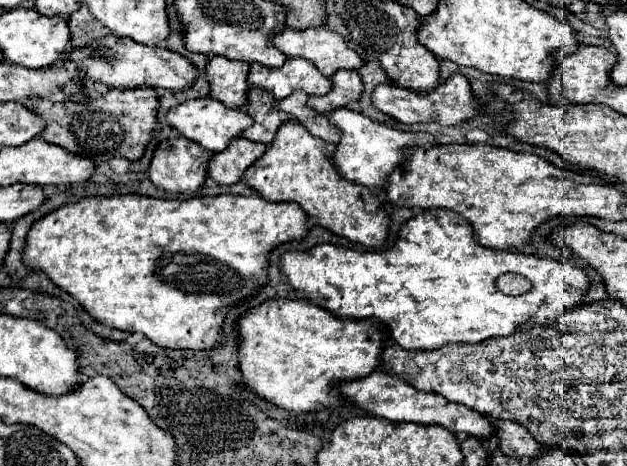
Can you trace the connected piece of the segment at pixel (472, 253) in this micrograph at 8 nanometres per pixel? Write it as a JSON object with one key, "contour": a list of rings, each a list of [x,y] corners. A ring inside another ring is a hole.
{"contour":[[[424,209],[420,211],[416,217],[408,219],[406,223],[402,223],[400,231],[398,231],[398,239],[396,243],[388,249],[388,251],[356,251],[356,249],[348,249],[348,247],[338,247],[338,245],[330,245],[330,243],[324,243],[324,245],[316,245],[308,251],[286,251],[280,255],[280,271],[284,277],[288,277],[290,285],[302,293],[308,301],[312,301],[314,305],[334,313],[336,317],[340,319],[356,319],[356,321],[364,321],[364,319],[372,319],[374,323],[382,325],[390,339],[394,343],[398,343],[402,349],[406,351],[432,351],[432,349],[442,349],[444,345],[448,343],[478,343],[478,341],[484,341],[484,339],[490,339],[490,337],[496,337],[496,335],[510,335],[518,329],[522,329],[524,325],[554,325],[556,323],[556,317],[576,305],[582,303],[582,297],[584,297],[584,291],[588,289],[588,275],[582,267],[578,267],[576,263],[572,261],[554,261],[554,259],[540,259],[540,257],[534,257],[534,255],[524,255],[520,251],[496,251],[496,249],[490,249],[490,247],[484,247],[480,245],[476,239],[474,239],[474,233],[472,233],[472,227],[460,217],[460,213],[456,211],[450,211],[450,209]],[[502,273],[518,273],[518,275],[524,275],[528,281],[530,281],[530,291],[526,291],[524,295],[518,295],[518,297],[512,297],[512,295],[504,295],[496,289],[494,281],[498,275]]]}

